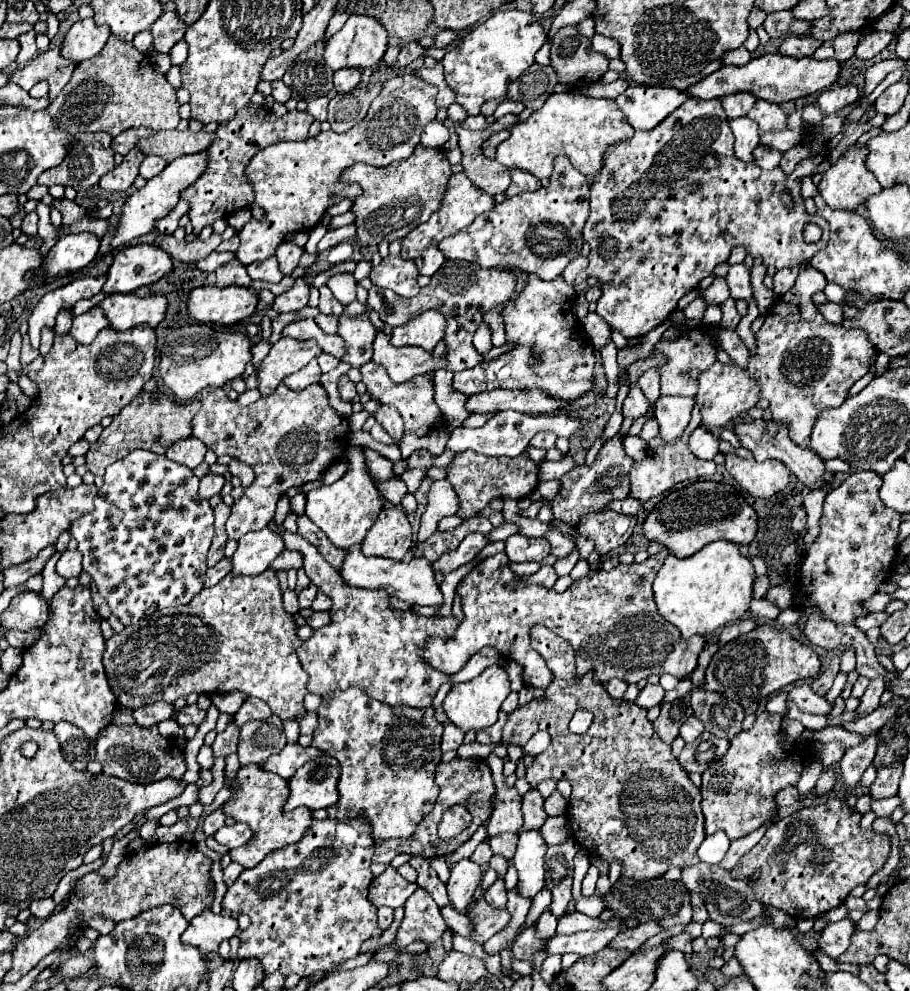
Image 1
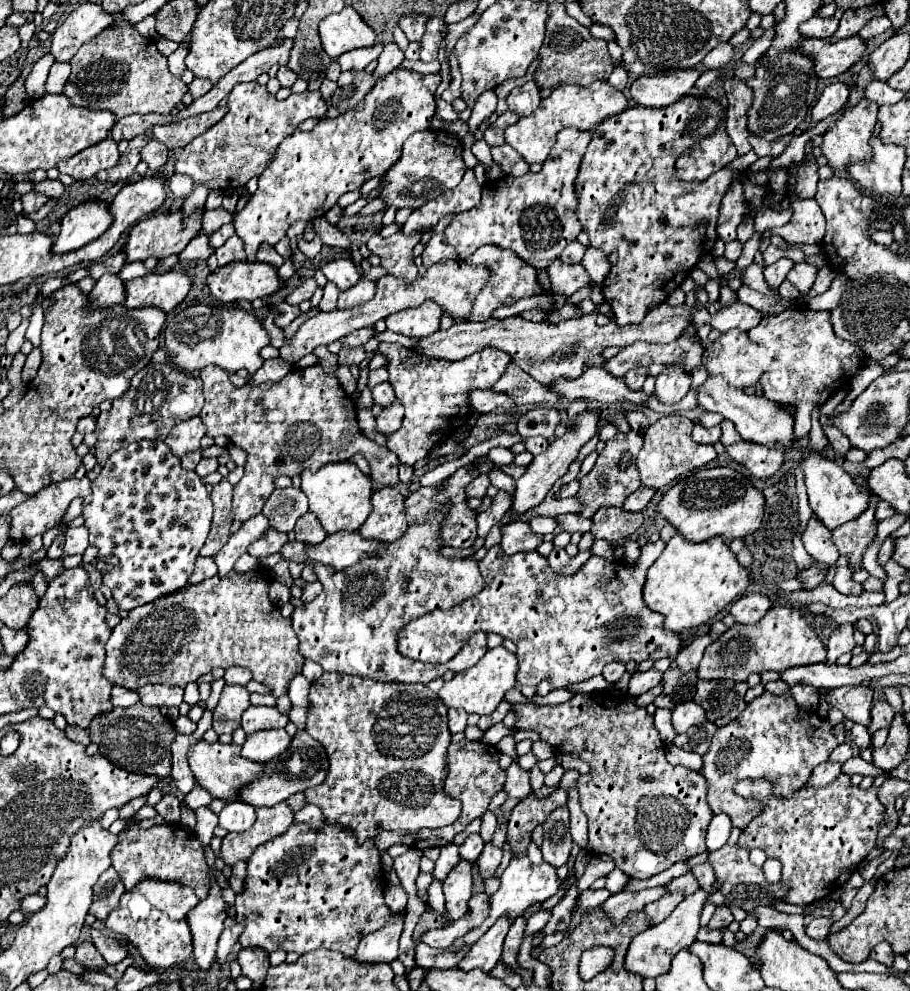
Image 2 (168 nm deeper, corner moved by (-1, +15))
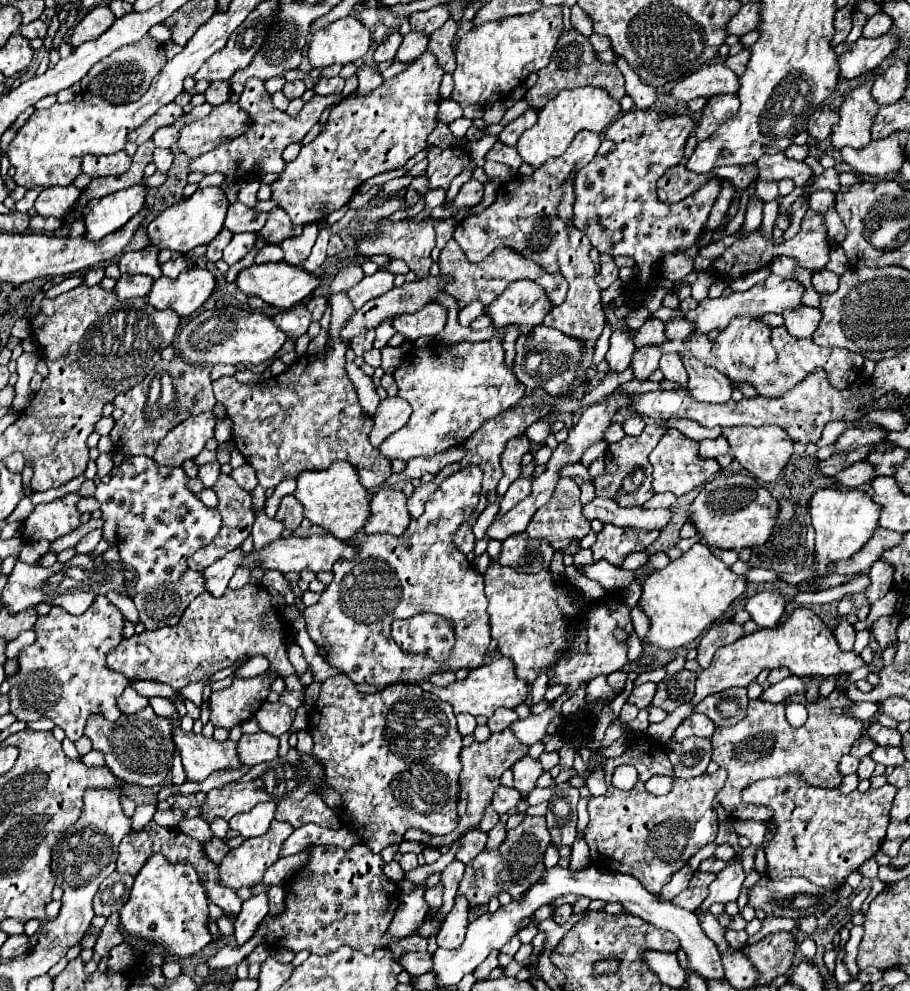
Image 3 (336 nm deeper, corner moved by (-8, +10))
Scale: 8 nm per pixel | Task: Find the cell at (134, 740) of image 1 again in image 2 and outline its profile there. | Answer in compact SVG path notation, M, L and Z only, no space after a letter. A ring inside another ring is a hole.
M141 701L133 707L115 707L109 713L99 713L93 717L89 725L89 737L93 743L99 745L99 753L109 759L113 765L141 775L155 775L155 777L167 777L171 773L171 741L175 737L173 723L159 713L159 707L147 707Z

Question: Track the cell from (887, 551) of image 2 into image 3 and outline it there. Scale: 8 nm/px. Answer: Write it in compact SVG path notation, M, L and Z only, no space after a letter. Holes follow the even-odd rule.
M876 560L868 576L872 582L868 588L868 602L874 604L894 588L894 566L890 566L886 560Z

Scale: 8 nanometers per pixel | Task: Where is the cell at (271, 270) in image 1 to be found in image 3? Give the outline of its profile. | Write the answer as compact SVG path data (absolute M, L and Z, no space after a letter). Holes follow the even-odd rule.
M274 244L264 246L264 248L258 252L256 262L258 262L258 264L264 264L264 262L284 262L284 256L282 256L280 246L274 246Z

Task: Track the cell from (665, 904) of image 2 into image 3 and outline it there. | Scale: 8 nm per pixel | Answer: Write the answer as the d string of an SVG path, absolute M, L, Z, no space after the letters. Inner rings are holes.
M686 888L682 890L674 900L672 904L688 910L688 912L694 912L696 906L700 906L700 902L708 896L708 890L706 888Z

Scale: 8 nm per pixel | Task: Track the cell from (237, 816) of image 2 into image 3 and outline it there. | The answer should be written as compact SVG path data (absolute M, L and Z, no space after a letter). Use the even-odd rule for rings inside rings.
M262 802L256 804L250 812L246 814L236 814L230 818L230 828L236 830L244 838L252 836L262 836L270 828L270 820L274 818L274 802Z

